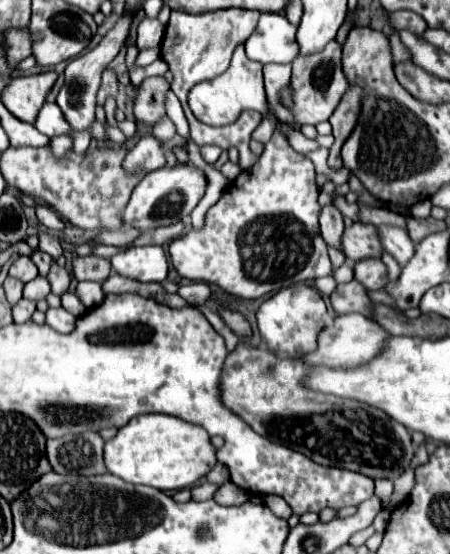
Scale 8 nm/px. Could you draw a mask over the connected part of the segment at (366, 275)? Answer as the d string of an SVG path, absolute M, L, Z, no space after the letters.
M363 259L355 263L355 279L367 289L383 289L387 285L387 267L381 259Z

